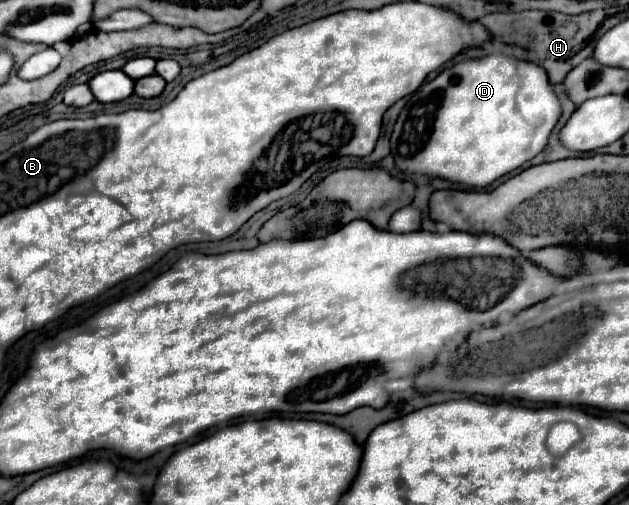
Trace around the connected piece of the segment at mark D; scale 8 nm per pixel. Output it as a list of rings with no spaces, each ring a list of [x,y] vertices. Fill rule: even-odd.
[[[486,55],[448,67],[436,79],[424,83],[402,109],[390,137],[390,149],[396,169],[402,173],[440,177],[468,187],[488,187],[538,155],[546,147],[558,117],[560,101],[542,67],[510,55]]]

